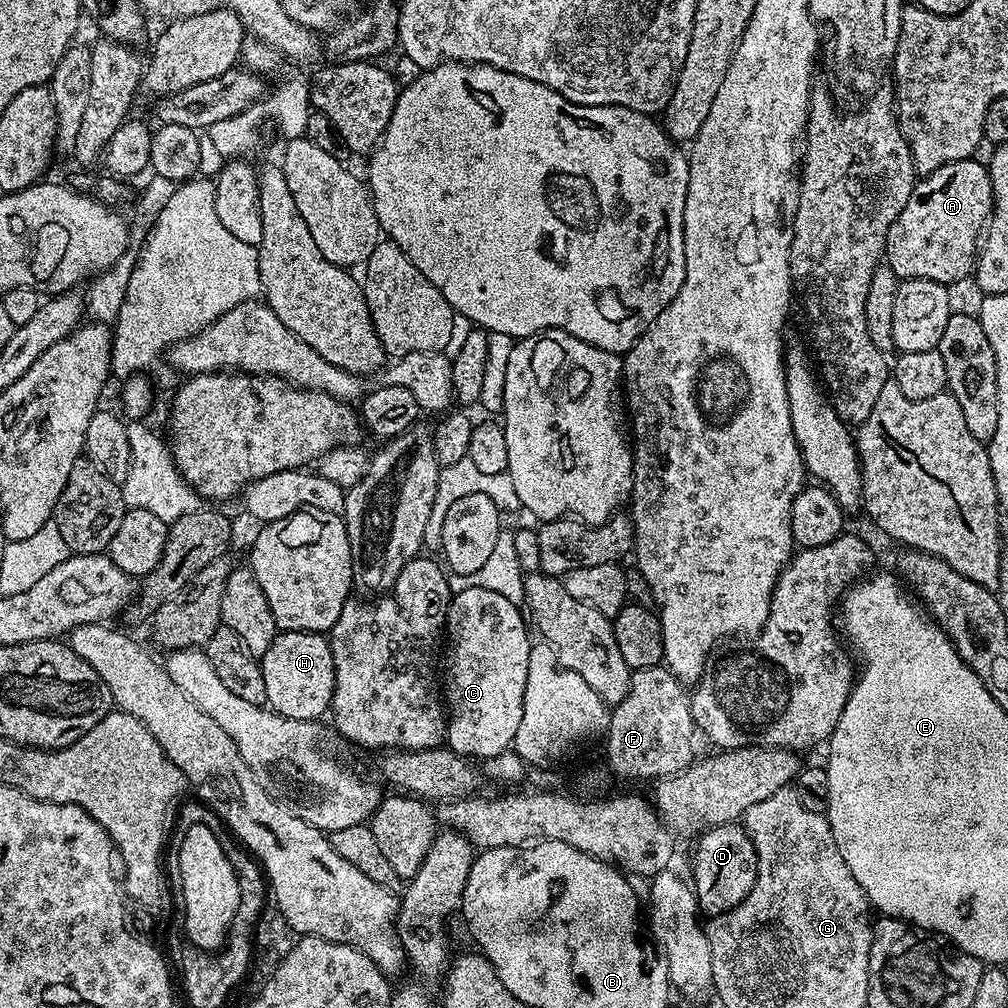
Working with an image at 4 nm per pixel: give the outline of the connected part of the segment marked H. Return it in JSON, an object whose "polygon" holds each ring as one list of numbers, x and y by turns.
{"polygon":[[277,631,274,642,270,642,270,650,266,650,266,654,259,657,258,663,262,670,264,699,267,707,271,708,273,712,295,720,319,721,320,715,323,712,325,715,331,709,334,694,334,658,327,635,318,632]]}

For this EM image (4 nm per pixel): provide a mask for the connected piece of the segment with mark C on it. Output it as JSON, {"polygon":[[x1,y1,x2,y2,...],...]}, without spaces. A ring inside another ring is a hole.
{"polygon":[[481,588,459,589,448,604,446,640,452,643,452,661,446,676,446,744,460,756,487,758,513,747,533,646,520,611,510,598]]}

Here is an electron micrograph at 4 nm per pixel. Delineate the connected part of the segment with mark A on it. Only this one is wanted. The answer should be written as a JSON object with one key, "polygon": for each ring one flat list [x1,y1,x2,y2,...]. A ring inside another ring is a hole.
{"polygon":[[974,158,955,160,938,170,921,175,910,194,910,202,902,206,902,214,890,226,886,263,901,281,932,279,934,282,954,286,959,280,973,275,982,233,992,214,992,183,987,164,979,164]]}

